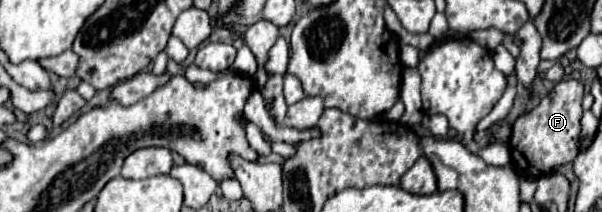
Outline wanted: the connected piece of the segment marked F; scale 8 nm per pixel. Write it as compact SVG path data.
M562 80L554 90L540 100L536 108L516 118L510 138L512 162L520 174L528 174L528 166L560 166L578 156L578 136L582 118L584 86L580 80Z

